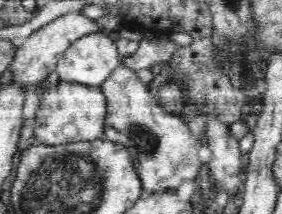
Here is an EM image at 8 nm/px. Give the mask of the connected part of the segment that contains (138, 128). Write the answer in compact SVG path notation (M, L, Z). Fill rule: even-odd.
M119 66L101 85L102 93L106 97L105 129L103 129L101 137L127 146L132 164L137 174L140 175L141 182L144 183L144 192L189 186L200 172L201 161L197 153L201 149L202 142L193 136L193 133L187 129L187 125L179 119L178 114L171 114L160 107L157 97L149 95L147 87L135 77L135 73L131 71L133 68Z

